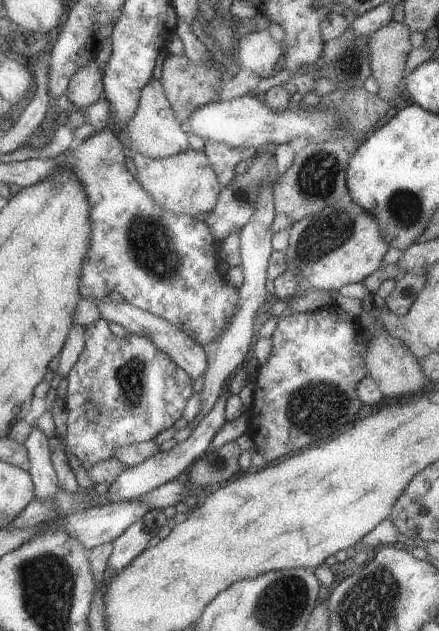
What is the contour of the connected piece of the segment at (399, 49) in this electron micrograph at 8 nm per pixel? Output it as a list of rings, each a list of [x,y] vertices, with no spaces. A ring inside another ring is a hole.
[[[393,20],[369,34],[367,47],[369,48],[371,75],[379,86],[377,95],[384,100],[393,100],[401,91],[406,73],[404,72],[405,62],[408,53],[412,50],[408,39],[410,34],[411,32],[403,22],[399,23]]]

